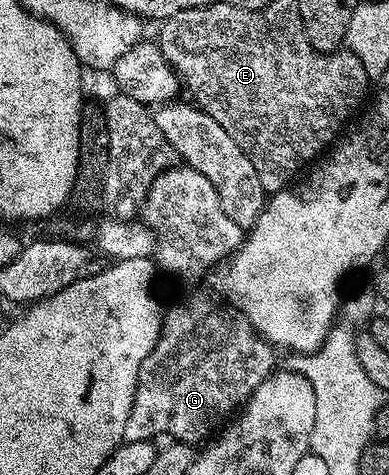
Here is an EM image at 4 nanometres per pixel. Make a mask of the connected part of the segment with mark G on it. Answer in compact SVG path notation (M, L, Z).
M187 301L172 309L170 306L164 312L161 335L145 363L141 363L133 407L125 423L124 442L151 441L162 433L167 439L188 443L196 443L202 437L210 438L216 432L215 425L222 426L225 419L230 418L253 395L254 389L273 373L276 350L246 320L235 317L218 313L211 301Z

